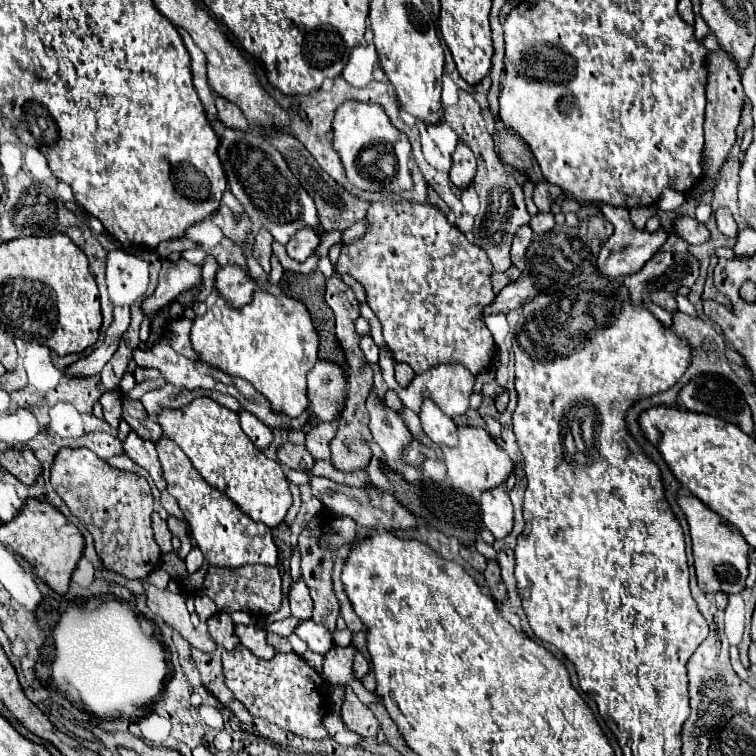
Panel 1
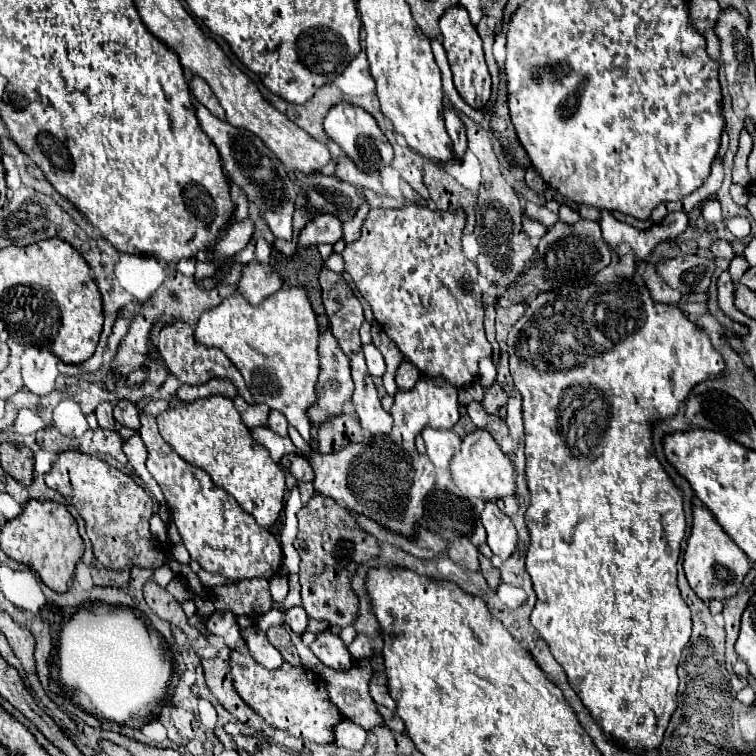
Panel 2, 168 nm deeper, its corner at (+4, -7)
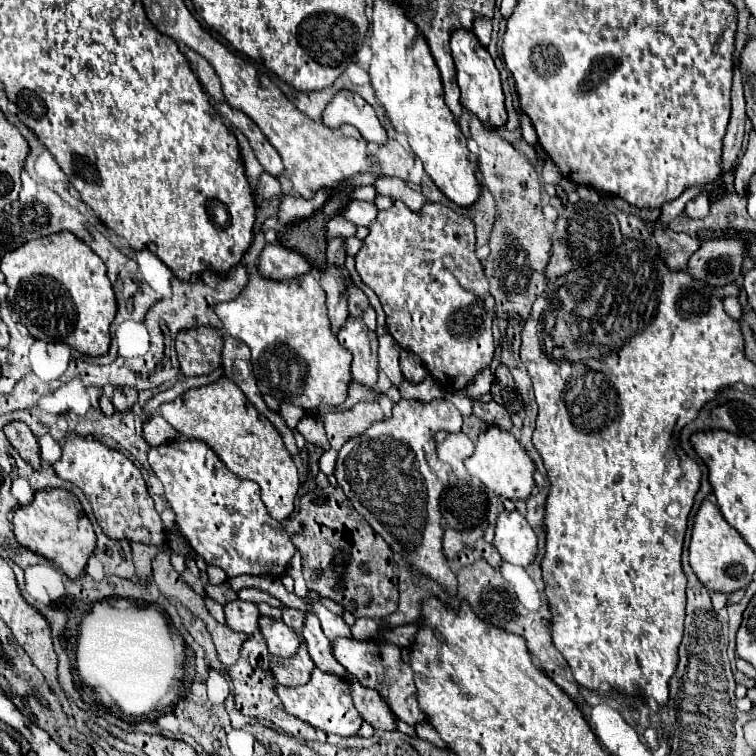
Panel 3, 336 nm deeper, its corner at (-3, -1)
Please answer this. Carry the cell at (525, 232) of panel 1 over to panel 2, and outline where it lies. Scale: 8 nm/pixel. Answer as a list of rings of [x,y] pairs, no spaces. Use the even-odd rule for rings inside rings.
[[[522,216],[522,226],[524,226],[526,234],[528,234],[532,240],[540,240],[540,238],[546,234],[546,226],[540,224],[538,220],[528,218],[528,216]]]

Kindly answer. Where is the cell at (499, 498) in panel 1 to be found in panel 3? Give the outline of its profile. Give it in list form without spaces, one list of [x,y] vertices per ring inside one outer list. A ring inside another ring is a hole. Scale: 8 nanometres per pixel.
[[[503,510],[497,516],[493,546],[499,550],[505,562],[525,568],[537,552],[537,536],[527,524],[525,516],[521,516],[517,510]]]

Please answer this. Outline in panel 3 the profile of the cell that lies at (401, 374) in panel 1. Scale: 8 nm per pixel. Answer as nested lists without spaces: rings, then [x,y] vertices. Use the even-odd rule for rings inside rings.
[[[401,350],[401,372],[405,380],[409,380],[411,384],[419,384],[427,376],[427,370],[421,358],[417,358],[417,354],[409,350]]]

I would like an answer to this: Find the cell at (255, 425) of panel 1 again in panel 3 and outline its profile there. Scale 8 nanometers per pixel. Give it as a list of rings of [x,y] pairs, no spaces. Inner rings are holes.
[[[330,448],[328,451],[324,452],[324,454],[319,459],[319,468],[320,470],[329,476],[329,474],[333,474],[335,470],[337,462],[337,450]]]

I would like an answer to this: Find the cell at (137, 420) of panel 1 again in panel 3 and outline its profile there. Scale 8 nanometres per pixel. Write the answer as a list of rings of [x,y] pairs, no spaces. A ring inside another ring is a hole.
[[[125,386],[125,388],[117,388],[113,398],[111,398],[113,406],[119,410],[119,412],[125,412],[125,410],[131,410],[133,404],[137,402],[137,390]]]

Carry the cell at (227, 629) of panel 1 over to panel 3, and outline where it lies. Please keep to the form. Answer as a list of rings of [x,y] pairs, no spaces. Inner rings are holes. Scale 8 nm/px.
[[[233,600],[233,602],[225,604],[227,626],[235,632],[243,632],[247,636],[257,634],[259,632],[257,618],[259,618],[259,610],[257,610],[257,604],[253,604],[253,602]]]

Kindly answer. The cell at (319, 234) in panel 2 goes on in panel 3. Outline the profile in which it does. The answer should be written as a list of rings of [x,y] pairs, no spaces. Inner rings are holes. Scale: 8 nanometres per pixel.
[[[353,200],[345,210],[341,210],[341,216],[355,226],[369,226],[369,222],[377,216],[377,208],[371,202]]]

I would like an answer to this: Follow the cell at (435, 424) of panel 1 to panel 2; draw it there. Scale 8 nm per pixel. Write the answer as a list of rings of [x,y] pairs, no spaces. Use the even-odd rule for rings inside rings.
[[[426,428],[422,432],[422,438],[426,442],[426,454],[432,460],[436,468],[448,468],[452,456],[460,448],[460,438],[452,430],[432,430]]]

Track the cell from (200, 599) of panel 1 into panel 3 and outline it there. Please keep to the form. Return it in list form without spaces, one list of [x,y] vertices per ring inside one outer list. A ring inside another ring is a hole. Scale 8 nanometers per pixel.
[[[313,668],[311,680],[305,686],[289,688],[289,686],[283,686],[283,684],[275,684],[273,690],[279,696],[279,700],[283,702],[287,714],[297,716],[303,722],[307,722],[307,724],[311,724],[311,726],[315,726],[315,728],[319,728],[327,734],[355,736],[361,722],[363,722],[359,710],[353,706],[353,700],[349,696],[349,688],[345,686],[345,678],[325,674],[319,668]]]

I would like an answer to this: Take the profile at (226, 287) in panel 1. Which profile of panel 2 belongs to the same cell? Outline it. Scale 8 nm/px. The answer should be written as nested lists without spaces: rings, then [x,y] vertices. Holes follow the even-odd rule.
[[[252,260],[248,266],[242,268],[238,292],[250,304],[260,304],[264,298],[268,298],[270,294],[280,290],[280,286],[282,286],[282,278],[270,264]]]

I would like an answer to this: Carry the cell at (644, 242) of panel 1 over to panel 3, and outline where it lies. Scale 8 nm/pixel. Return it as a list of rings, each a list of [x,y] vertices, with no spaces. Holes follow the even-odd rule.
[[[701,194],[695,200],[687,202],[687,216],[689,218],[705,218],[707,214],[709,214],[709,198],[707,198],[707,194]]]

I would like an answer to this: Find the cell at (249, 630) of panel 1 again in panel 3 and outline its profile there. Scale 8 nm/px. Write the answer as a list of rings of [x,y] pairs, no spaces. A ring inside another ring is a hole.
[[[261,616],[259,618],[259,630],[267,642],[267,648],[273,656],[289,658],[297,652],[297,646],[303,642],[303,636],[295,630],[289,630],[281,620]]]

